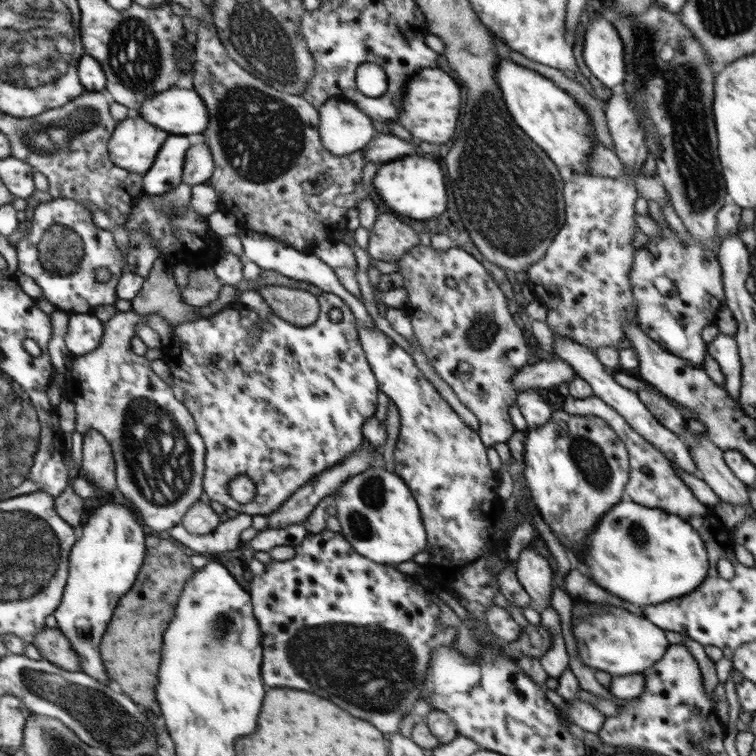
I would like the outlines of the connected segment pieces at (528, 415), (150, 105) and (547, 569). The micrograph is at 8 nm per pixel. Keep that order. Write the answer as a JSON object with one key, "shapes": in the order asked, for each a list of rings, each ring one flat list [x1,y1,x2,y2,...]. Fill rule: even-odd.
{"shapes":[[[536,388,518,392,515,404,520,408,529,428,542,426,552,418,553,411,547,401,544,392]],[[188,83,176,86,178,88,172,88,172,90,148,99,144,102,140,112,133,113,133,115,143,116,144,120,155,123,160,130,167,131,171,135,188,135,194,139,199,138,207,130,211,118,207,102]],[[529,544,520,552,514,566,518,581,522,584,524,591,530,595,532,605,540,607,541,611,549,609,554,579,554,572,549,562]]]}

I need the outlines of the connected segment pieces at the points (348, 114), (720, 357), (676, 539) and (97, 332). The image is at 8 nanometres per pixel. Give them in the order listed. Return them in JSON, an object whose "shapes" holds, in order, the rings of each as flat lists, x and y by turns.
{"shapes":[[[330,98,320,107,319,116,320,139,336,156,356,153,378,136,370,117,352,100]],[[718,333,707,344,707,352,718,362,724,375,724,388,732,398,739,398,742,380,742,365,735,337]],[[630,498,601,516,575,558,578,570,588,572,604,591,639,608,690,594,708,577,708,554,694,527,676,514,638,506]],[[69,313,69,325,65,334,68,354,82,357,96,350,102,344,104,325,96,315]]]}

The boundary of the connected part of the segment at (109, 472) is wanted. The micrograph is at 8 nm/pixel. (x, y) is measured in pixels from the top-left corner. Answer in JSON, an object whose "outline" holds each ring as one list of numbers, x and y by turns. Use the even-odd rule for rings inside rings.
{"outline":[[89,430,83,435,81,474,98,489,112,492,118,478,114,478,112,446,98,430]]}

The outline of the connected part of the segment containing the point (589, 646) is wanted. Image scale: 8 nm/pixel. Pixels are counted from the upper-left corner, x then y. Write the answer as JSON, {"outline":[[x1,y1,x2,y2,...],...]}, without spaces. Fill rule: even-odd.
{"outline":[[596,603,601,607,601,614,594,614,589,618,576,618,572,616,573,634,576,637,578,654,580,660,594,671,604,670,613,677,621,677,629,674,643,673,651,666,654,666,668,650,669,643,664,634,664,629,656,627,644,616,640,617,608,603]]}

